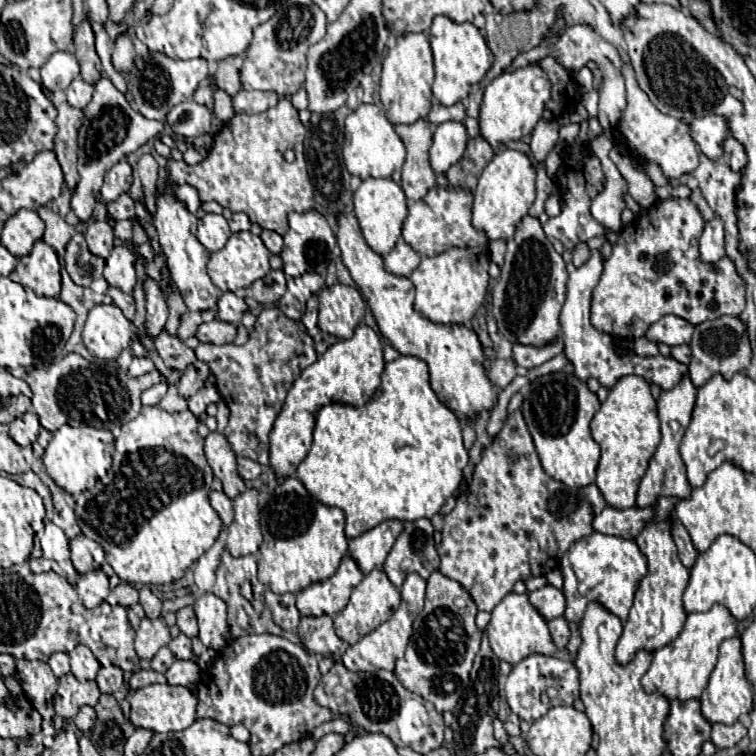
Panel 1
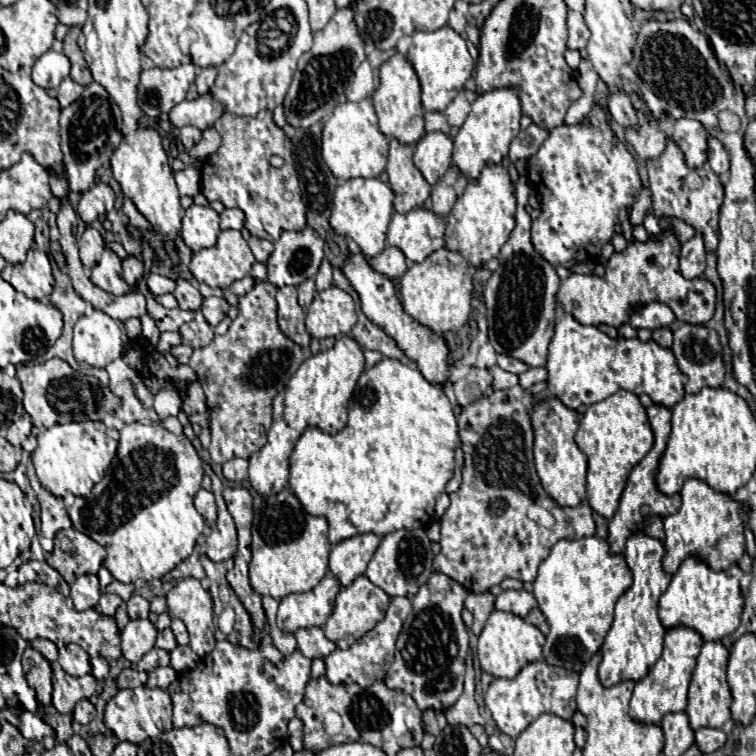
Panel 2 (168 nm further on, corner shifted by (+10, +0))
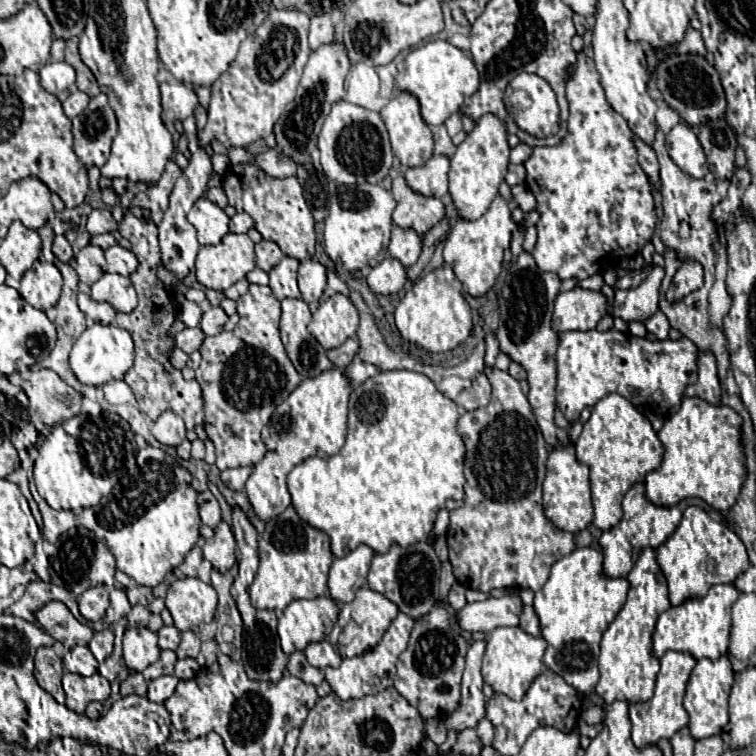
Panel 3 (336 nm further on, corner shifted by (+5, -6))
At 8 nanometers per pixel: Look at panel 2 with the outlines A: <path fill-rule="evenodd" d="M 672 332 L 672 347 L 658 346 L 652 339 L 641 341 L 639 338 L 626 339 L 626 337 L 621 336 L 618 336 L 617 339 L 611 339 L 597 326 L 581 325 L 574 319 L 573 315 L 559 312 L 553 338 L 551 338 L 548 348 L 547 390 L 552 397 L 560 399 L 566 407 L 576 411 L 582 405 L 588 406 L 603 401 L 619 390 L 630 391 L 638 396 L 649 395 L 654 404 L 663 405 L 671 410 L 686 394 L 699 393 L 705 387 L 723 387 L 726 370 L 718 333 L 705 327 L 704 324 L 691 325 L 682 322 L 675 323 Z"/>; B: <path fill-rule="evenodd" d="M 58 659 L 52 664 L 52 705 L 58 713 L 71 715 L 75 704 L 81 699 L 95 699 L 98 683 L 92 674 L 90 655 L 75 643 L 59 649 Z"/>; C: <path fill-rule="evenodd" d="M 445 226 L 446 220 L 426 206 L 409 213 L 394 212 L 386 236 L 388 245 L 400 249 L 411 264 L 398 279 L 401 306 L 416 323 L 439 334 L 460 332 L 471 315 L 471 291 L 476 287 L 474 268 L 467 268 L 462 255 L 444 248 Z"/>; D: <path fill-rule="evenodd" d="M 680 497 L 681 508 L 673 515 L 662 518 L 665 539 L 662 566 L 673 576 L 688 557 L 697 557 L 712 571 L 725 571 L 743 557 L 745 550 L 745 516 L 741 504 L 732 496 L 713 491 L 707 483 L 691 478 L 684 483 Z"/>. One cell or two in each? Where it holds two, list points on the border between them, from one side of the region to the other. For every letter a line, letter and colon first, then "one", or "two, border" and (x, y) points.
A: two, border (670, 347), (676, 358), (677, 366), (686, 378), (683, 385), (686, 393)
B: two, border (56, 663), (73, 676), (91, 673)
C: two, border (443, 248), (433, 250), (419, 262), (410, 263)
D: one

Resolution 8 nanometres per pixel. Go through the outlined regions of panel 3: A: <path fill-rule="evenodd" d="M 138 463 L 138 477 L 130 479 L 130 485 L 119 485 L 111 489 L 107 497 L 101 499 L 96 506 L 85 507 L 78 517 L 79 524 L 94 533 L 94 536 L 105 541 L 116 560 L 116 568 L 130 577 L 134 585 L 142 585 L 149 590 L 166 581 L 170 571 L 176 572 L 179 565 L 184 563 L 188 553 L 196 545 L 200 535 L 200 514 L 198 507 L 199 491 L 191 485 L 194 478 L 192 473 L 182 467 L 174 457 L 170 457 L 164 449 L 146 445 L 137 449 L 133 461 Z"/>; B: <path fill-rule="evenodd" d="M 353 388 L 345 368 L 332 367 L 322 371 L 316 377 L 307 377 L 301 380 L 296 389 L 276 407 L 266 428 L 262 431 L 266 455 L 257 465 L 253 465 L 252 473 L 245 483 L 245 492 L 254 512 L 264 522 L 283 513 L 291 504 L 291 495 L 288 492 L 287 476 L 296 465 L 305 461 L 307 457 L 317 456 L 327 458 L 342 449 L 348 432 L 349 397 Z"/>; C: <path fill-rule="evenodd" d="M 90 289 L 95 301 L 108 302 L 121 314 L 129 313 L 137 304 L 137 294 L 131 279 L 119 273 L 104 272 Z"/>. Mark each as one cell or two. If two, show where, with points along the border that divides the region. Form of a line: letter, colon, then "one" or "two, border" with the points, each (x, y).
A: one
B: one
C: one

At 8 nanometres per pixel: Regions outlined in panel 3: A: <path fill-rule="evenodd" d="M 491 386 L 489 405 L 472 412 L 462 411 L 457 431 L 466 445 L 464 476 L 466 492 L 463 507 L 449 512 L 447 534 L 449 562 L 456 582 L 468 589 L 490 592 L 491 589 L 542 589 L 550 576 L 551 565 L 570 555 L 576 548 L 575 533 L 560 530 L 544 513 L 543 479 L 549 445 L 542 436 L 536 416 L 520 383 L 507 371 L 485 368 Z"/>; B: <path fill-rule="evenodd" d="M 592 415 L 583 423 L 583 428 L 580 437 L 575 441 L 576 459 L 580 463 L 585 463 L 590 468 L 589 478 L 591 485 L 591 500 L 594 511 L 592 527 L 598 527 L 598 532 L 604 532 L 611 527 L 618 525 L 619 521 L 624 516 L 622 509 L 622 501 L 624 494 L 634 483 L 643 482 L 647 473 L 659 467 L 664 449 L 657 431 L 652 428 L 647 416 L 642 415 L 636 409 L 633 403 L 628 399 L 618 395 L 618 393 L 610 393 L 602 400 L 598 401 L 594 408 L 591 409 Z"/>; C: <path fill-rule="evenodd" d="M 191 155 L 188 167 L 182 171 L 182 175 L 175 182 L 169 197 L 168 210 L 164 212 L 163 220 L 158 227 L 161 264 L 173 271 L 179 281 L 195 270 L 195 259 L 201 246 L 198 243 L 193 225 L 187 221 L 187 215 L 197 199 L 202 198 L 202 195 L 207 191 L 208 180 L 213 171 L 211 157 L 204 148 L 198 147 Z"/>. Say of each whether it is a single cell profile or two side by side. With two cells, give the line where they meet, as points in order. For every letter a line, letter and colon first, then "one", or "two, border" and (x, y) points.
A: one
B: one
C: one

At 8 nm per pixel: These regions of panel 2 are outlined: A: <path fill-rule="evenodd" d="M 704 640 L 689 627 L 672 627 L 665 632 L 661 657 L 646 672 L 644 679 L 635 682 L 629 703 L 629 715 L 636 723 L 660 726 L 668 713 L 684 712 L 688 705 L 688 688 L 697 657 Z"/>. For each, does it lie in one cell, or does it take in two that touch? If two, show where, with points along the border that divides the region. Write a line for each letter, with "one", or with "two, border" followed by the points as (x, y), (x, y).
A: one

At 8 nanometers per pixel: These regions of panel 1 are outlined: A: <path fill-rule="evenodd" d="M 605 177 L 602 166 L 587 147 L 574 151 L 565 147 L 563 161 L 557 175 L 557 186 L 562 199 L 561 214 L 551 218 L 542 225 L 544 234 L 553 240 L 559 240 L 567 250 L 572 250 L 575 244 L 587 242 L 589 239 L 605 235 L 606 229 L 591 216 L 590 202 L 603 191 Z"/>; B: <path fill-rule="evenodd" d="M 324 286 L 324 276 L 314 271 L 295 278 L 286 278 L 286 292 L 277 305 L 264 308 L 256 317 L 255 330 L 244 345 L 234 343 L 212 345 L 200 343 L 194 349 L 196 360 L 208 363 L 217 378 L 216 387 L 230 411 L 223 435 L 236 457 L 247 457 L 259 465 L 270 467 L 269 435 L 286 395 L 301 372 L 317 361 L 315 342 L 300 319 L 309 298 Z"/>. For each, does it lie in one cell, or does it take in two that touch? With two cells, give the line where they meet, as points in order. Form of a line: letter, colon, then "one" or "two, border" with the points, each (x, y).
A: one
B: two, border (277, 305), (288, 318), (299, 322)

